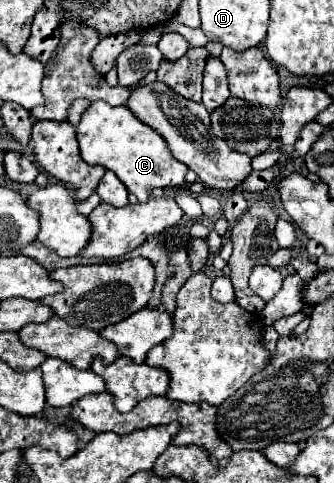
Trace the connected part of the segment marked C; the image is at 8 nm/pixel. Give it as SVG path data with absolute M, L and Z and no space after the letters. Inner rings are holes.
M91 102L77 126L77 140L81 158L87 164L99 164L115 172L115 176L125 184L129 192L137 196L139 202L145 202L153 188L175 188L185 182L187 166L173 158L167 142L147 124L139 122L127 106L113 108L107 102Z

